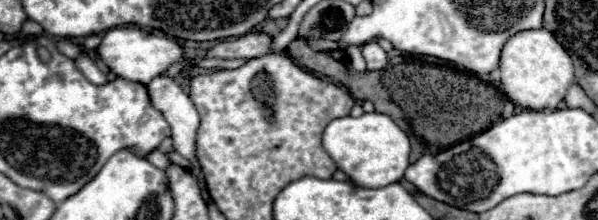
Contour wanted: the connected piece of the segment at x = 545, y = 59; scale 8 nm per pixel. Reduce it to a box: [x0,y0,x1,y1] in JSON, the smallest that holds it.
[500,29,574,109]

